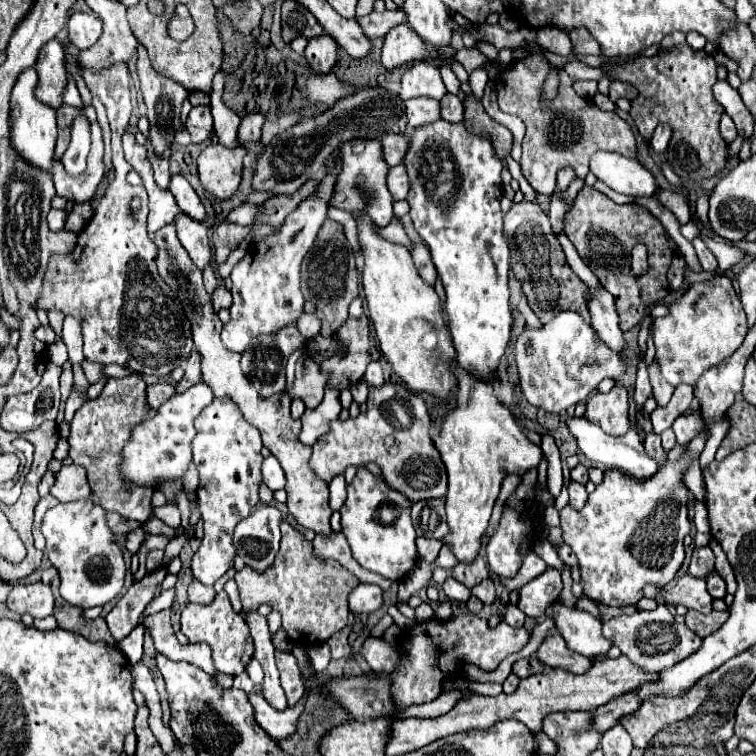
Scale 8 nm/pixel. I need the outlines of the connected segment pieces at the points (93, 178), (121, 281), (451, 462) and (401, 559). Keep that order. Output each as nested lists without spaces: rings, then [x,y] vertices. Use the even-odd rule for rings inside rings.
[[[92,123],[92,147],[88,153],[88,167],[84,173],[72,177],[64,171],[64,165],[60,161],[54,161],[52,167],[52,179],[56,185],[56,195],[64,197],[68,203],[76,205],[76,203],[86,203],[88,199],[92,199],[102,173],[104,173],[104,163],[102,163],[102,155],[104,155],[104,143],[102,143],[102,131],[98,123]]]
[[[64,39],[66,53],[76,59],[76,67],[86,81],[86,87],[98,97],[108,113],[112,129],[112,163],[114,181],[106,189],[96,215],[82,229],[72,253],[52,259],[44,275],[42,295],[38,307],[62,309],[82,323],[84,357],[88,361],[108,365],[118,363],[134,373],[144,375],[168,375],[184,359],[188,359],[194,341],[192,327],[184,315],[184,307],[176,301],[176,293],[162,281],[156,267],[158,247],[148,237],[148,193],[144,187],[134,187],[126,181],[132,165],[126,163],[122,153],[122,135],[128,127],[132,113],[130,105],[130,75],[126,63],[112,63],[104,71],[90,71],[78,59],[78,49]],[[132,197],[142,199],[142,207],[136,215],[130,215],[128,203]]]
[[[458,361],[450,363],[450,371],[458,381],[456,405],[444,413],[440,433],[432,437],[448,471],[446,515],[450,535],[442,541],[452,547],[458,561],[470,563],[478,555],[480,539],[488,529],[502,479],[510,473],[524,475],[526,469],[538,467],[542,449],[522,435],[508,407],[494,397],[490,381],[476,377],[472,371],[460,367]]]
[[[366,467],[356,471],[354,481],[348,485],[348,497],[340,509],[342,533],[348,539],[352,557],[364,569],[374,571],[390,581],[400,581],[418,563],[416,531],[410,519],[410,501],[380,481],[382,479],[374,477]]]

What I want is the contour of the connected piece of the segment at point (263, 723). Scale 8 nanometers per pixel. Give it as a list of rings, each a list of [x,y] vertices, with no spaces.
[[[256,691],[254,693],[248,693],[248,701],[254,707],[254,721],[264,731],[268,731],[268,735],[272,739],[284,739],[284,737],[288,737],[294,731],[294,727],[296,727],[298,715],[302,713],[302,703],[298,703],[296,707],[290,707],[290,709],[278,713]]]

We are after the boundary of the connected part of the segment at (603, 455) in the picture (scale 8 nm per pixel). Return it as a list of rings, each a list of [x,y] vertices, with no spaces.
[[[572,417],[572,419],[566,419],[568,427],[570,427],[570,433],[576,437],[578,441],[578,449],[592,461],[592,463],[598,463],[598,465],[604,465],[606,469],[620,469],[636,479],[650,479],[652,475],[656,475],[656,471],[660,469],[660,463],[656,459],[650,459],[640,443],[640,437],[636,435],[634,429],[630,429],[626,435],[622,437],[612,437],[612,435],[606,435],[600,427],[588,423],[584,417]]]

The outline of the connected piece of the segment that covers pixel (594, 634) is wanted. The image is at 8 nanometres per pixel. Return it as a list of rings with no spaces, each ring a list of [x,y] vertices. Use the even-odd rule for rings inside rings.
[[[556,599],[548,607],[548,617],[554,619],[554,625],[558,633],[564,635],[566,645],[584,657],[606,655],[612,647],[610,639],[602,635],[600,619],[596,619],[588,611],[566,607],[560,599]]]

